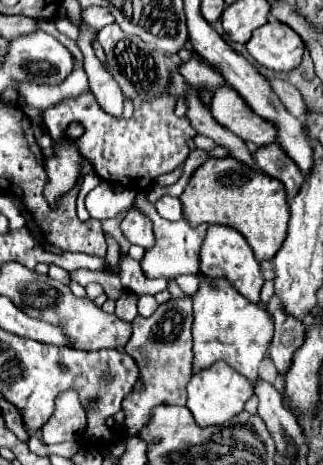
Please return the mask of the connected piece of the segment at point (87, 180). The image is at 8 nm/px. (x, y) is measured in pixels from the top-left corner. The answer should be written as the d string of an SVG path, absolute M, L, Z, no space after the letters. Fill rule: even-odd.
M94 171L82 176L82 184L80 192L78 192L78 200L76 200L76 206L78 206L78 218L88 218L85 197L88 192L95 188L101 181L102 179Z

